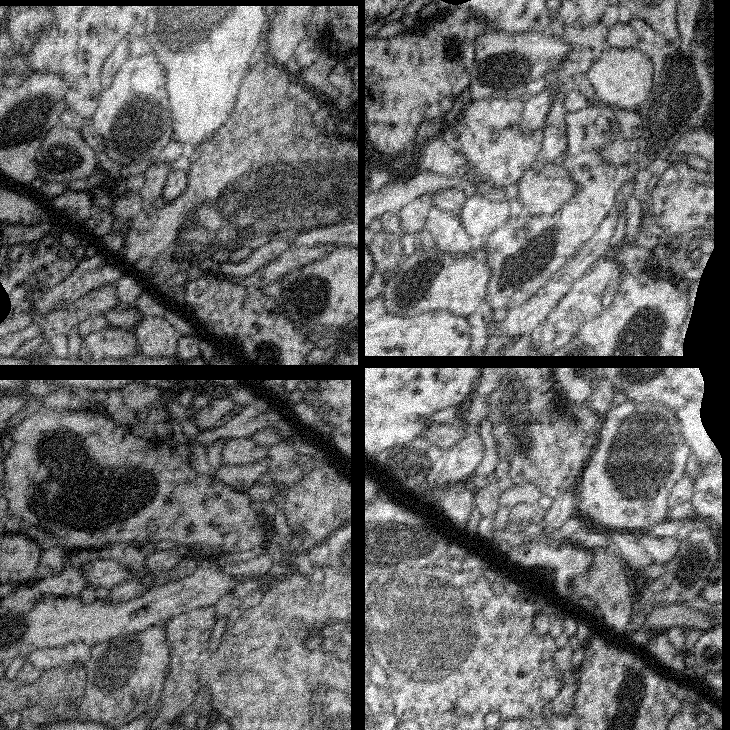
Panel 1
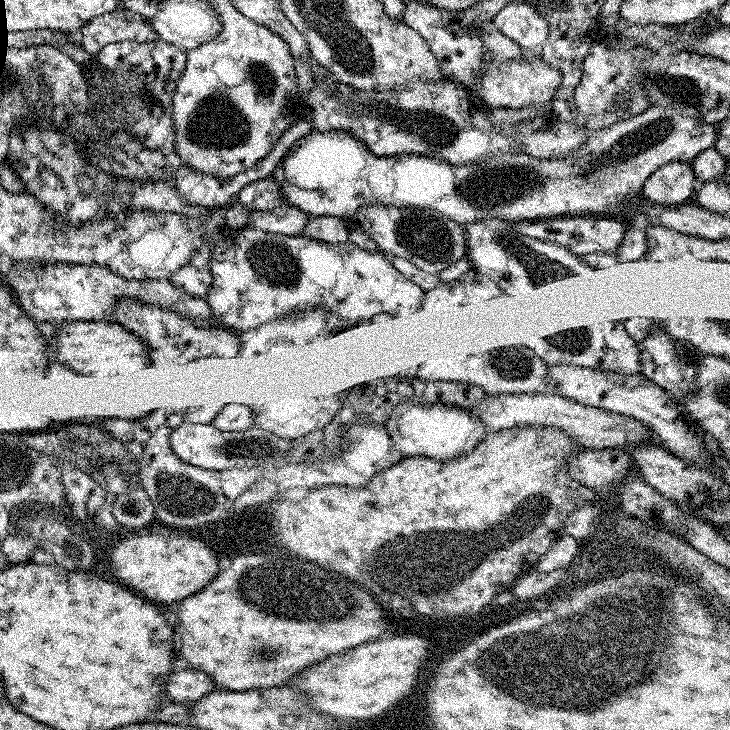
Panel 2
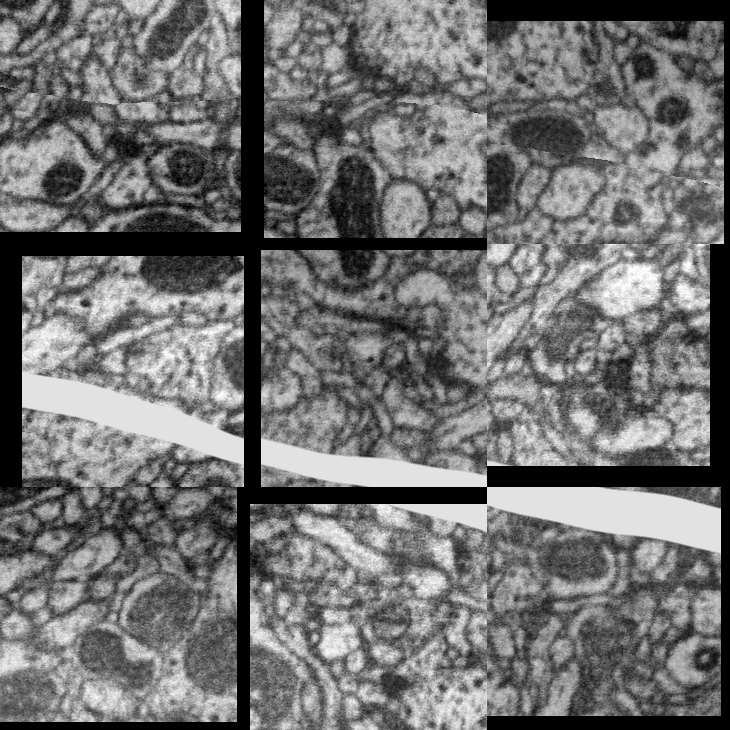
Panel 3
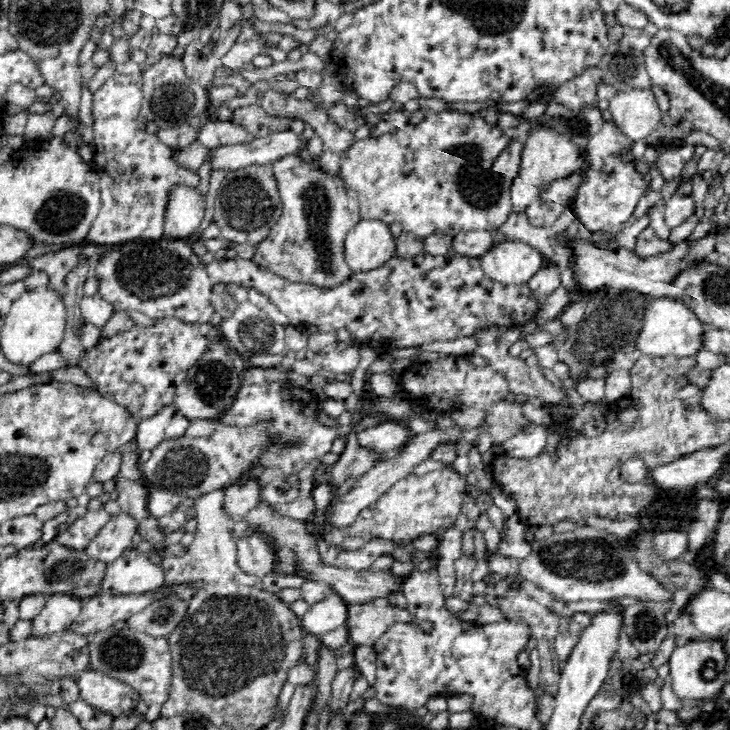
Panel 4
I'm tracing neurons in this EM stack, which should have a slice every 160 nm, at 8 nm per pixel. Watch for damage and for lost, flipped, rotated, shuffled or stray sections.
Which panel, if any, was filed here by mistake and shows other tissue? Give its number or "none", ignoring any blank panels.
2

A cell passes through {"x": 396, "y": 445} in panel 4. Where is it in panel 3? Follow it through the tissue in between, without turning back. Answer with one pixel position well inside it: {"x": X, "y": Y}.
{"x": 405, "y": 414}

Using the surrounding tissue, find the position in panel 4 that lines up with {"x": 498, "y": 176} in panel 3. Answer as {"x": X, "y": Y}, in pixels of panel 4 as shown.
{"x": 492, "y": 180}

